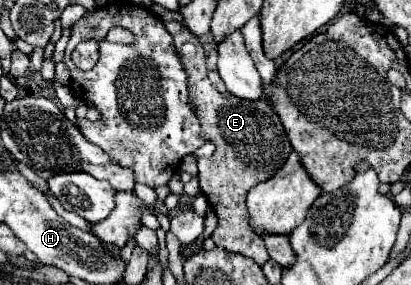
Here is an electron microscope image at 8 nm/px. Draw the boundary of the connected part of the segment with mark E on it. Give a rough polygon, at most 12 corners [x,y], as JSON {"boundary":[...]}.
{"boundary":[[166,22],[198,104],[216,246],[262,266],[246,194],[292,152],[266,100],[220,94],[204,46]]}

